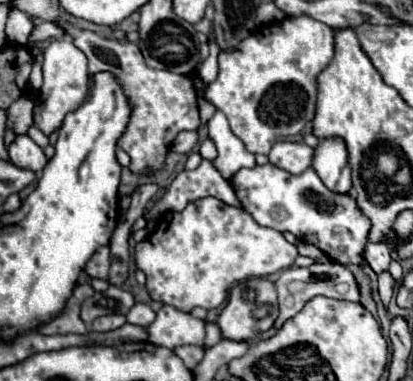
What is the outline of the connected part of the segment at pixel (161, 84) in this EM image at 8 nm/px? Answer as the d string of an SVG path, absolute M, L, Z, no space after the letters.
M59 21L59 25L73 37L73 43L87 55L89 59L89 75L95 71L111 71L123 85L123 91L131 99L133 115L129 125L119 139L119 147L131 157L131 171L145 173L149 169L159 169L165 163L165 155L171 147L171 141L181 131L197 131L201 127L201 117L197 109L197 93L191 77L177 75L161 69L149 69L137 45L121 43L115 39L107 39L95 31L77 29L67 21Z

